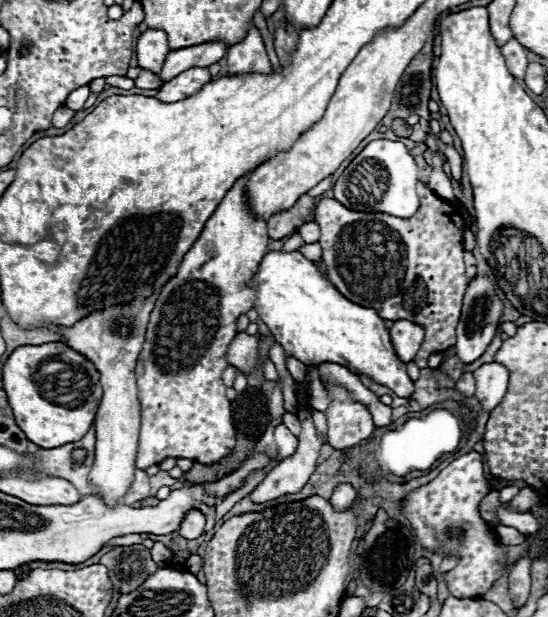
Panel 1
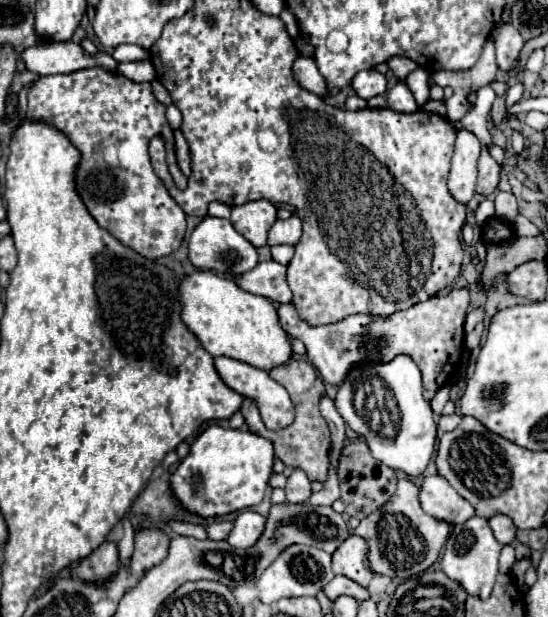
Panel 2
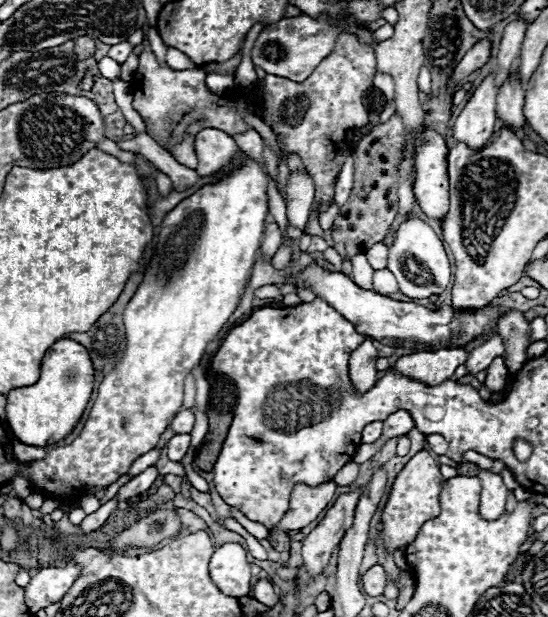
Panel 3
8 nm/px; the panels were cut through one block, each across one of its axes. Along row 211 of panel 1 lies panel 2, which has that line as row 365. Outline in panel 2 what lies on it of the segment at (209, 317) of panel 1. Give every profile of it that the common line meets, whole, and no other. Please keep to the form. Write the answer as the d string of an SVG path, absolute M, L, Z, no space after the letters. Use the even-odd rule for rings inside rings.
M220 356L220 358L214 358L216 362L216 370L220 374L220 378L224 380L224 384L232 390L236 390L240 396L252 400L258 410L260 410L260 416L266 424L266 428L270 430L280 430L280 428L286 428L288 424L294 422L294 406L292 406L292 400L286 392L284 386L280 386L278 382L274 382L266 370L260 370L260 368L254 368L250 364L244 364L240 360L234 360L234 358L226 358L226 356Z

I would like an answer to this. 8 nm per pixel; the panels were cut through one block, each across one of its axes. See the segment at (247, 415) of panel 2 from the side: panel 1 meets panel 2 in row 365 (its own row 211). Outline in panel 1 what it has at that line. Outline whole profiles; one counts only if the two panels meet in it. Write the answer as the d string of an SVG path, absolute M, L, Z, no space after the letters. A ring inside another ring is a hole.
M304 194L296 202L296 206L292 206L292 210L284 210L280 214L274 214L268 220L268 236L272 240L282 240L282 238L290 236L292 232L296 232L306 222L306 218L312 214L314 202L316 202L316 198L310 198L308 194Z

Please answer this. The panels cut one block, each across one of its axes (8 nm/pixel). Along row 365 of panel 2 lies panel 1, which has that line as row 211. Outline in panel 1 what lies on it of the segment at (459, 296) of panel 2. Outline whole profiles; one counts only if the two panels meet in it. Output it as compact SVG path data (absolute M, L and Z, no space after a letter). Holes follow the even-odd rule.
M424 182L416 184L416 192L420 198L420 208L412 218L396 218L380 212L356 212L348 210L334 198L320 198L314 208L314 222L320 226L318 244L322 246L328 278L340 294L364 308L374 308L384 320L412 320L426 328L426 338L422 342L422 362L416 362L420 368L426 368L428 356L432 352L444 352L456 344L456 324L460 318L462 296L468 286L468 278L462 260L464 220L456 206L438 198Z

